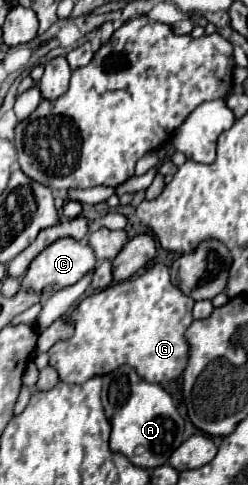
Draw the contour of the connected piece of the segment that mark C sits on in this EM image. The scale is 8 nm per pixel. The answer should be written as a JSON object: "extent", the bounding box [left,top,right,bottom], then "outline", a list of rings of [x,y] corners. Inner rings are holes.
{"extent":[21,237,97,295],"outline":[[[65,237],[65,239],[55,241],[51,247],[41,251],[41,255],[37,259],[33,259],[31,267],[27,269],[27,275],[23,275],[23,279],[21,279],[21,287],[33,289],[39,295],[51,295],[63,287],[75,285],[81,277],[85,277],[87,273],[93,273],[95,267],[97,267],[97,257],[95,257],[93,249],[85,243]]]}

